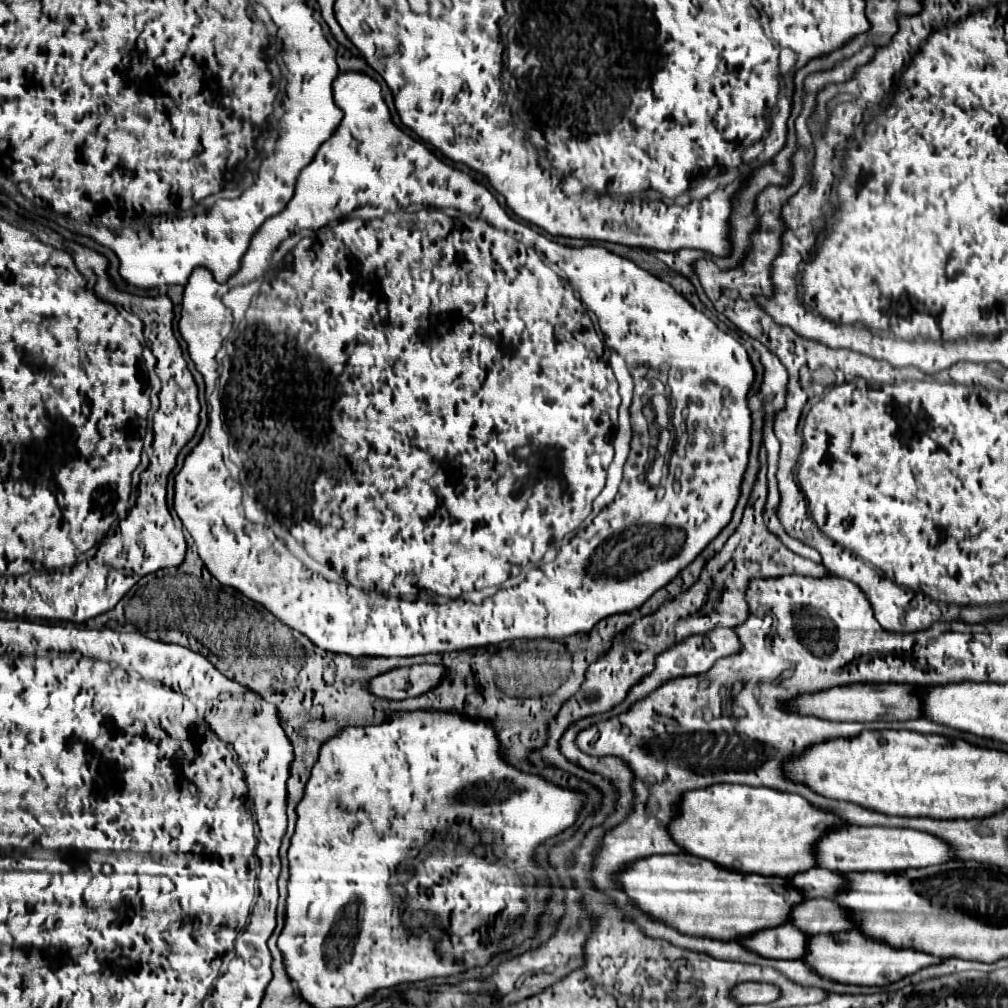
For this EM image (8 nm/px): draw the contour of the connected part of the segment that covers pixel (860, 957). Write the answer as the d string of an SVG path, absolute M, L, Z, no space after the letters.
M856 930L842 932L842 934L818 934L806 938L806 954L802 962L822 978L832 982L844 984L864 984L864 986L888 986L924 966L938 964L940 958L932 958L930 954L916 952L916 950L894 950L884 942L866 938Z

